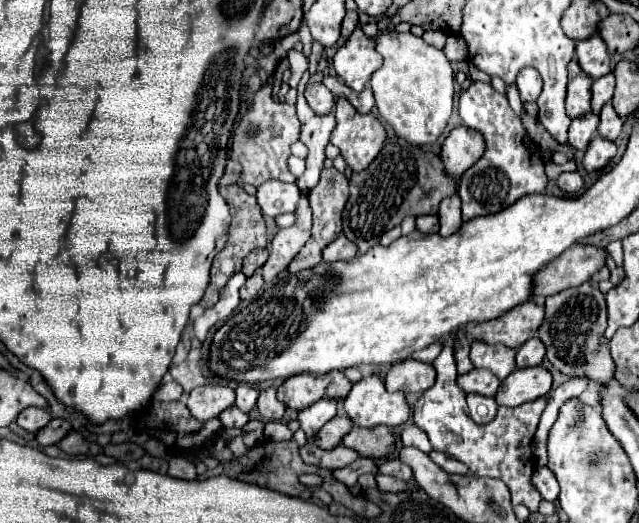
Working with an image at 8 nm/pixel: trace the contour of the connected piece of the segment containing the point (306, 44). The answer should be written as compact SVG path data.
M303 18L300 29L297 31L301 38L301 43L303 45L302 53L306 56L308 59L311 51L311 45L313 42L313 38L311 36L311 33L308 29L306 19Z

